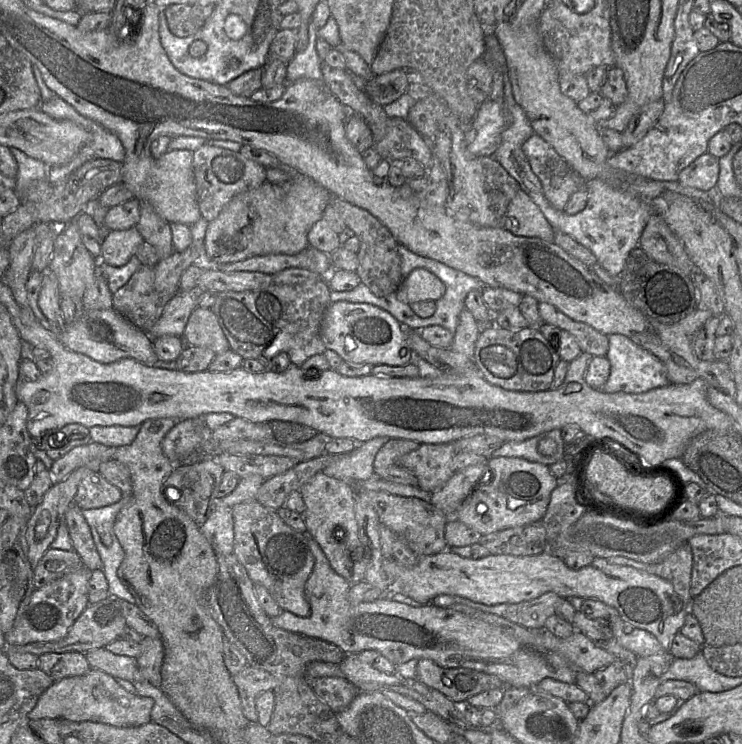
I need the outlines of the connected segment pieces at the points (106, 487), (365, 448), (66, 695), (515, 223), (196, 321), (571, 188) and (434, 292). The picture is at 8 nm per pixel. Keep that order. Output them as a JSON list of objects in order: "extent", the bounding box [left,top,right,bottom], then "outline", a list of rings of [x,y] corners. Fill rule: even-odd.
[{"extent":[73,471,122,509],"outline":[[[91,471],[79,483],[73,503],[80,509],[94,509],[112,505],[122,499],[121,491],[99,472]]]},{"extent":[322,437,391,481],"outline":[[[375,437],[359,443],[351,452],[333,455],[331,463],[322,470],[329,477],[346,481],[366,481],[374,477],[374,460],[380,448],[391,438]]]},{"extent":[28,668,154,727],"outline":[[[90,668],[80,676],[62,678],[40,696],[37,705],[28,714],[31,720],[63,718],[73,722],[92,721],[115,727],[134,727],[151,722],[154,700],[126,691],[111,675]]]},{"extent":[502,188,554,242],"outline":[[[522,188],[510,201],[502,219],[502,227],[519,236],[538,237],[547,242],[554,242],[554,228]]]},{"extent":[183,307,231,355],"outline":[[[197,307],[188,319],[183,336],[188,346],[205,347],[215,352],[216,355],[231,349],[211,309]]]},{"extent":[523,135,587,210],"outline":[[[540,135],[530,136],[523,152],[540,180],[545,198],[555,209],[564,210],[573,193],[587,188],[587,181]]]},{"extent":[396,268,445,305],"outline":[[[416,268],[403,278],[396,296],[401,302],[411,305],[421,300],[437,301],[445,291],[445,284],[432,272],[425,268]]]}]

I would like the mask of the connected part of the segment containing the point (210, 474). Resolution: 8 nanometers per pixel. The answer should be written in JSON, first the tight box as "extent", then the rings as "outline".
{"extent":[162,457,224,526],"outline":[[[211,457],[201,458],[194,463],[176,464],[162,484],[163,495],[169,503],[178,507],[201,526],[214,507],[213,491],[218,487],[224,471]]]}

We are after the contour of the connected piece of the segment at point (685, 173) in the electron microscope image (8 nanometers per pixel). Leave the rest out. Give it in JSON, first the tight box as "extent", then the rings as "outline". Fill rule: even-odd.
{"extent":[677,152,719,191],"outline":[[[706,152],[681,171],[677,181],[686,187],[709,191],[715,187],[718,176],[719,159]]]}

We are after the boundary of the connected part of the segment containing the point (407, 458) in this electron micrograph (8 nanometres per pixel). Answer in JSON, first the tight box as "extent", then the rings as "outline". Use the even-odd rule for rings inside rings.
{"extent":[398,443,455,494],"outline":[[[453,443],[421,444],[418,449],[402,456],[398,464],[413,472],[418,479],[418,487],[431,494],[453,476],[453,459],[455,455]]]}

